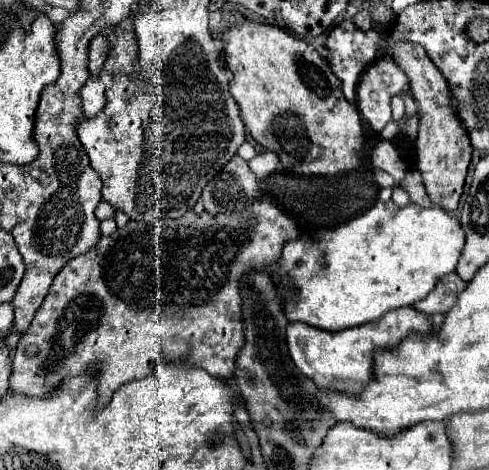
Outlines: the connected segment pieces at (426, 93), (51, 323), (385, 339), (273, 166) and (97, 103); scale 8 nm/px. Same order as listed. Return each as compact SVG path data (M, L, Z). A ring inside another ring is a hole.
M401 42L393 50L393 58L409 76L411 92L421 112L421 126L417 136L417 168L423 176L423 186L431 204L443 208L445 212L453 212L459 206L459 196L463 194L463 184L471 162L473 148L469 144L469 136L453 112L449 86L443 74L437 70L437 66L433 66L425 50L421 46Z
M257 200L247 210L233 212L233 214L217 214L217 216L213 216L209 212L203 212L203 216L197 216L193 210L189 210L189 212L185 212L177 220L161 220L159 232L161 234L159 234L157 256L155 256L155 222L153 224L143 224L143 222L131 220L127 226L119 228L111 236L103 236L97 242L97 246L93 246L93 250L73 258L69 262L69 266L65 266L55 276L55 280L51 284L51 290L49 290L47 298L43 300L41 308L37 310L31 326L21 334L19 346L17 346L15 356L13 356L13 372L11 372L11 378L9 378L11 392L25 394L25 396L35 396L35 398L49 398L57 390L57 386L65 380L65 376L81 376L81 374L87 374L89 370L93 370L93 374L97 378L97 394L99 394L97 410L103 410L109 404L111 394L119 386L123 386L127 382L133 382L133 380L147 378L155 370L157 362L187 362L189 366L203 368L205 372L209 372L215 378L221 378L221 380L231 380L233 378L235 358L237 358L237 352L241 350L241 346L245 342L245 338L243 338L243 318L241 318L241 296L239 296L237 282L249 270L255 270L255 268L269 270L269 266L273 262L277 262L277 258L281 256L283 244L293 240L293 238L299 238L297 224L293 224L293 220L285 212L281 212L275 204Z
M397 308L379 318L377 322L345 328L341 332L327 332L303 322L293 322L287 326L287 348L291 346L293 364L315 382L317 388L333 388L343 392L359 392L369 380L373 380L373 350L393 348L407 334L421 332L429 334L431 322L421 312L409 308Z
M261 152L249 162L249 168L257 174L257 178L267 178L277 170L277 166L279 166L279 158L275 152Z
M89 78L87 84L81 88L81 100L83 100L83 114L87 118L95 118L105 108L105 82L99 78Z

